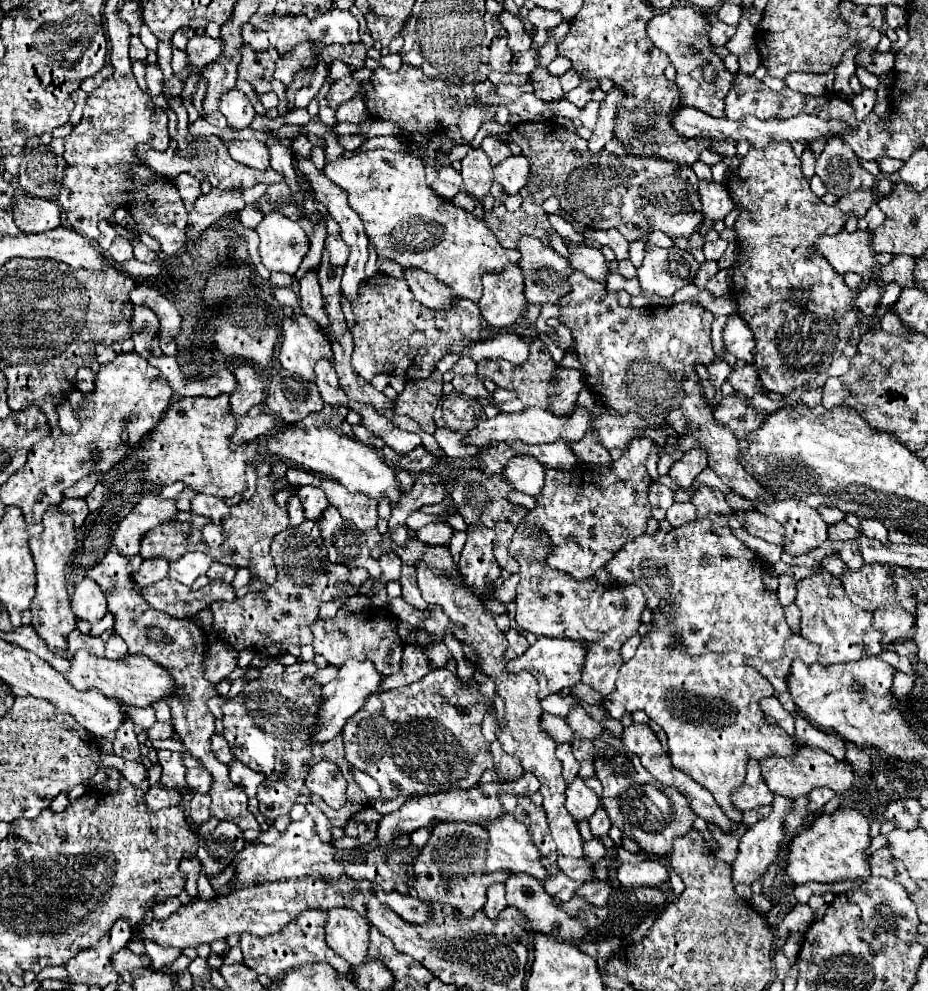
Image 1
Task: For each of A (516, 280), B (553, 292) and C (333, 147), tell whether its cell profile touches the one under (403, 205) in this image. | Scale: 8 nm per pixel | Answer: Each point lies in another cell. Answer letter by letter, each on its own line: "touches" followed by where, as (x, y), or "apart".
A: touches (492, 273)
B: touches (520, 255)
C: touches (333, 160)

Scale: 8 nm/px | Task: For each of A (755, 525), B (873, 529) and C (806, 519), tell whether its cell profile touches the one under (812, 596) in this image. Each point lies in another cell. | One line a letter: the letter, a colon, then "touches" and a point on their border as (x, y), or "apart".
A: apart
B: apart
C: apart

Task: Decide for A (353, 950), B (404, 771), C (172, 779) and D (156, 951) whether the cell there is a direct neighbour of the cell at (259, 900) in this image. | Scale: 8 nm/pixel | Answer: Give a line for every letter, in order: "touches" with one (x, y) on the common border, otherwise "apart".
A: touches (349, 908)
B: apart
C: apart
D: touches (162, 944)

